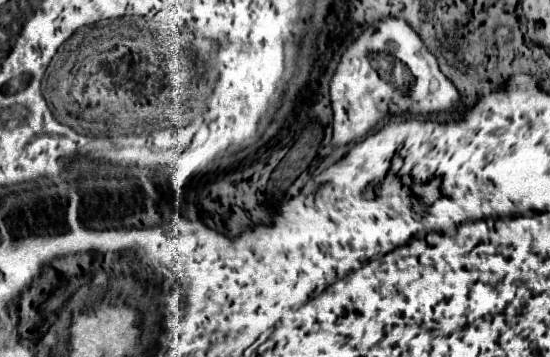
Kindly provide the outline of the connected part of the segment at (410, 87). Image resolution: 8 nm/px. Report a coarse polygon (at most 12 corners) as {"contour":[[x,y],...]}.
{"contour":[[382,19],[332,77],[332,147],[392,113],[462,103],[400,19]]}

